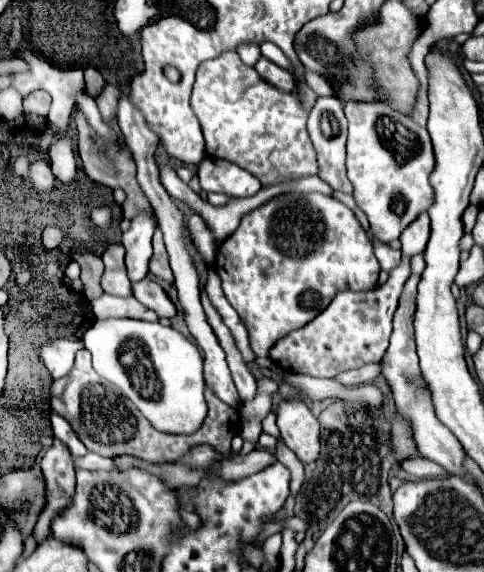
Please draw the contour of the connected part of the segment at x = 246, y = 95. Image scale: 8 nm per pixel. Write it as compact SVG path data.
M224 52L222 56L214 60L206 60L200 64L196 74L196 84L192 90L190 106L202 126L204 140L206 140L206 152L214 158L224 158L240 168L252 172L262 186L276 184L284 178L296 178L306 174L316 174L316 152L310 144L308 132L306 132L306 120L308 114L302 110L302 104L296 96L296 92L280 92L274 86L266 84L258 72L250 66L246 66L236 52Z

